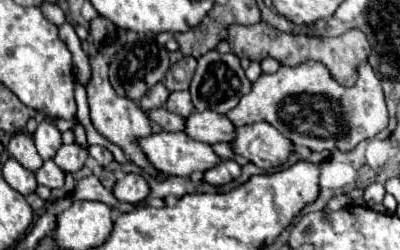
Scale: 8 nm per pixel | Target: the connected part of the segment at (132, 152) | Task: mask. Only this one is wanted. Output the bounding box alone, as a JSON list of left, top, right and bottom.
[87,52,159,176]

